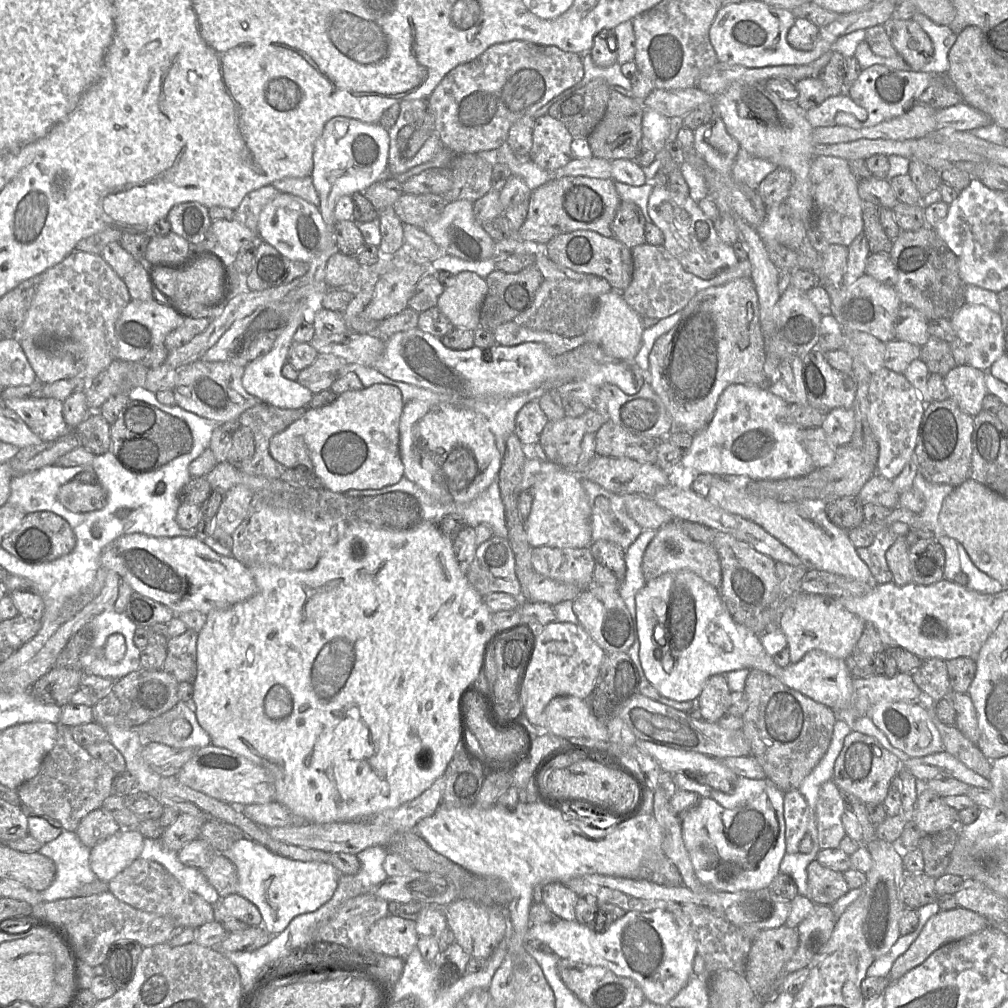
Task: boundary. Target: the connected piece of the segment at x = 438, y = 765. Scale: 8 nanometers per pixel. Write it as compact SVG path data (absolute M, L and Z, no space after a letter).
M352 521L347 524L345 532L338 542L327 550L320 557L316 566L310 570L292 571L272 565L250 567L249 570L257 585L256 594L229 608L213 610L208 613L206 623L198 634L197 677L193 683L192 704L199 724L210 736L211 745L231 750L264 768L274 784L275 802L289 809L295 816L306 823L325 824L363 820L383 810L397 808L418 797L438 777L444 774L453 754L459 748L463 693L467 690L472 690L472 685L483 668L486 648L493 637L499 633L493 624L492 612L483 601L483 596L474 589L466 574L460 569L455 557L453 541L442 534L436 523L430 521L421 522L414 527L404 530L378 527L364 521Z

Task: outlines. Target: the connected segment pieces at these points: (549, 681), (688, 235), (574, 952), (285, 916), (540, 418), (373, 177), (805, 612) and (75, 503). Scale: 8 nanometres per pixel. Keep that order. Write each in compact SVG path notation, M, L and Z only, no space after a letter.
M551 622L542 628L531 628L535 646L522 688L522 719L525 717L538 730L545 729L544 709L558 696L574 696L585 700L591 694L606 652L581 625Z
M653 185L648 212L652 223L664 234L664 247L680 262L685 271L702 279L711 279L740 261L732 246L721 241L713 221L704 214L690 195Z
M667 910L627 912L600 933L577 920L559 919L554 923L530 926L526 944L533 939L548 945L560 959L602 966L618 976L634 980L641 987L646 1000L663 1006L668 1006L694 974L696 942Z
M247 837L237 839L226 853L221 854L226 854L236 867L236 893L257 906L263 928L271 936L282 932L294 917L313 912L328 902L339 884L340 873L330 863L292 860Z
M532 400L519 410L515 421L515 434L522 445L537 444L548 421L538 401Z
M337 116L324 126L313 150L313 185L320 199L319 210L323 221L333 233L333 245L309 262L306 276L314 282L325 281L325 269L329 258L337 251L334 243L335 205L342 196L363 192L381 181L387 172L389 158L389 132L379 123L369 124L359 120Z
M799 590L793 603L782 612L778 626L787 639L790 664L799 662L806 653L813 650L842 660L846 660L852 652L862 635L865 622L839 606L832 598Z
M72 480L59 488L57 499L73 513L89 513L105 506L106 492L99 483L86 484Z

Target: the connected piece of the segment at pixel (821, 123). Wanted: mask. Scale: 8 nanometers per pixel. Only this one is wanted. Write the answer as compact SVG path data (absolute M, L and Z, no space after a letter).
M845 92L830 96L820 105L805 111L805 116L814 127L835 126L835 116L838 113L847 113L854 116L858 121L867 119L867 112L857 105Z

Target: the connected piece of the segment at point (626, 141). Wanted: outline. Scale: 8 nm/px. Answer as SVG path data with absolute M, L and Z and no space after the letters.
M612 88L602 120L587 138L593 156L609 161L619 159L634 161L641 147L644 109L642 102L631 95L623 95Z

